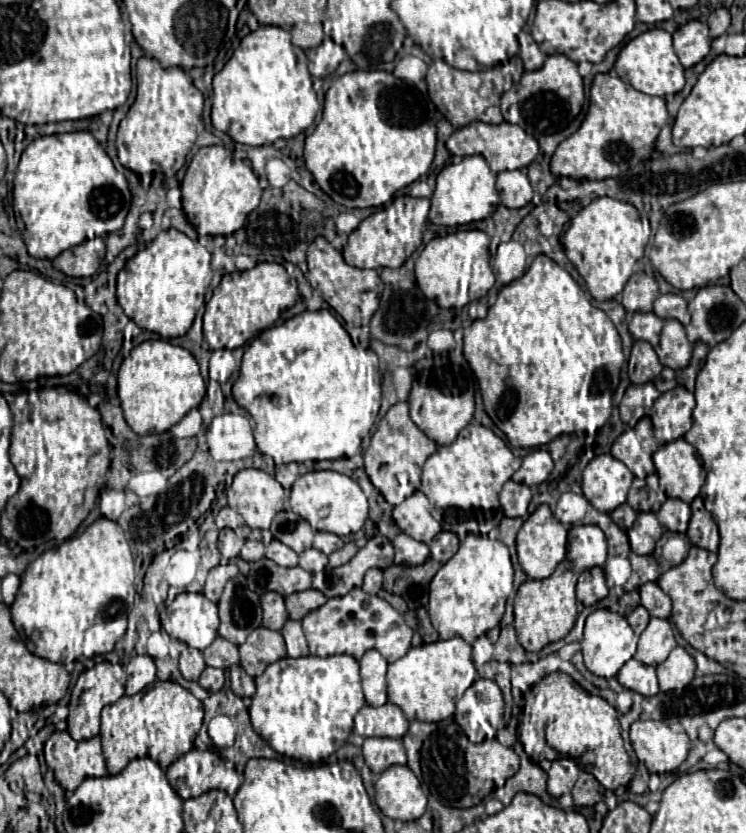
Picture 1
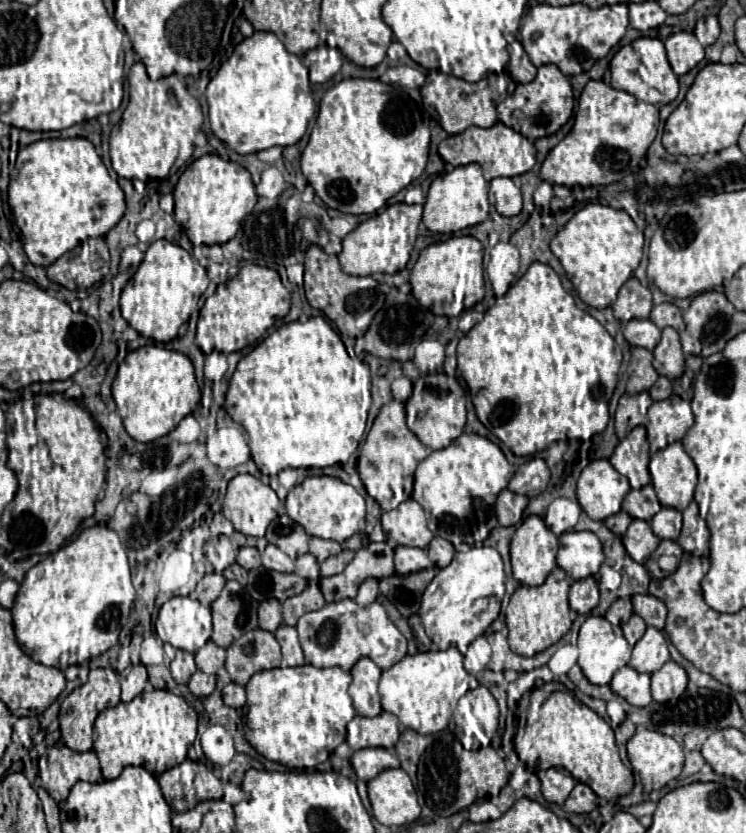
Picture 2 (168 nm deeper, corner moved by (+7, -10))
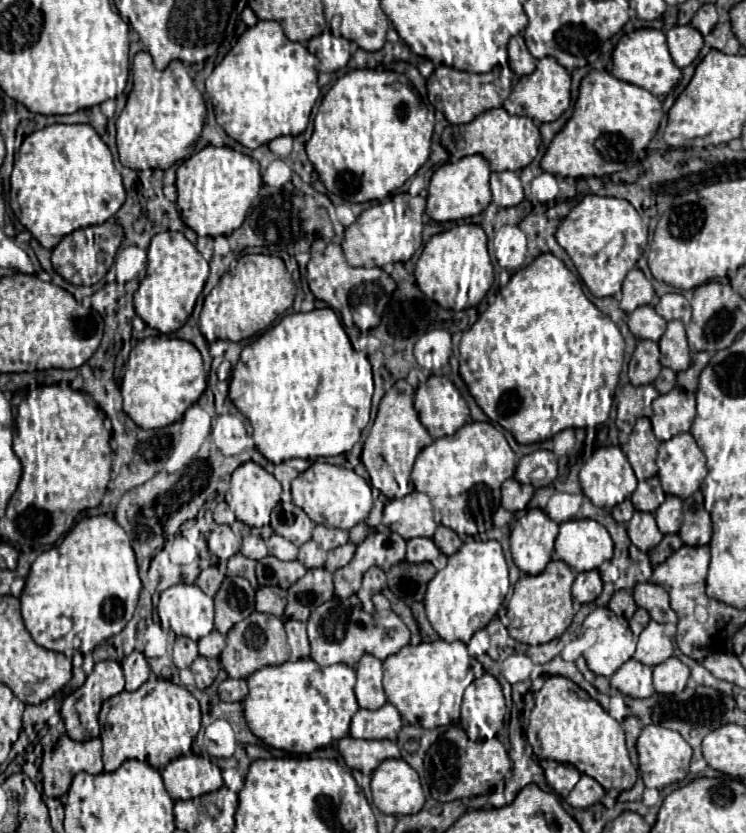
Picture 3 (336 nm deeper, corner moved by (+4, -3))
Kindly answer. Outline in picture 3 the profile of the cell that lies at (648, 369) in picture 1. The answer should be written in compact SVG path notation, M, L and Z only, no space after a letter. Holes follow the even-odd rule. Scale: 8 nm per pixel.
M640 340L630 360L630 370L628 370L630 382L634 386L654 382L662 370L658 358L660 358L658 344L652 340Z

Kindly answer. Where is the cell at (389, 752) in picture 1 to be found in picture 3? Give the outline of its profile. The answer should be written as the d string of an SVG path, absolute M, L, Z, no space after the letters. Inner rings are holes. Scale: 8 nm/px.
M344 736L338 742L338 750L344 762L362 774L372 774L388 758L400 758L398 744L392 740L356 740Z

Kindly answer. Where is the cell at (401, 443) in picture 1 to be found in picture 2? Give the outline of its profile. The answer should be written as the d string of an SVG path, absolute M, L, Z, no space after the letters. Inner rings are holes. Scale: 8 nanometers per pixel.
M389 401L381 407L379 415L373 421L373 427L361 447L359 453L359 475L367 489L367 493L381 505L383 511L395 509L399 503L407 501L413 491L413 473L421 459L425 459L431 453L429 447L425 447L415 433L409 431L405 425L405 403L401 401Z

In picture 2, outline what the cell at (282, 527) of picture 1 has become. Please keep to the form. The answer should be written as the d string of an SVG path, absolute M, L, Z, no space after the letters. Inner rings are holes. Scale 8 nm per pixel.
M287 515L277 517L269 527L267 527L267 541L277 545L281 551L285 551L291 559L297 559L299 555L307 553L307 545L309 545L309 535L305 533L305 529L291 521Z

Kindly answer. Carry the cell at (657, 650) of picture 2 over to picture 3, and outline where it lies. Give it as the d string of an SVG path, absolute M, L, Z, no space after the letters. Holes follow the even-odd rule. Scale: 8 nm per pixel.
M650 620L650 624L642 630L638 638L638 646L634 652L634 660L646 666L658 666L672 656L672 640L666 636L664 626Z

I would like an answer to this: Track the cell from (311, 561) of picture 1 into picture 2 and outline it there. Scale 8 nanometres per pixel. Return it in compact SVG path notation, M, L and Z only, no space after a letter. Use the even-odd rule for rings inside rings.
M311 553L301 555L295 559L295 573L307 581L317 581L319 579L319 563Z

